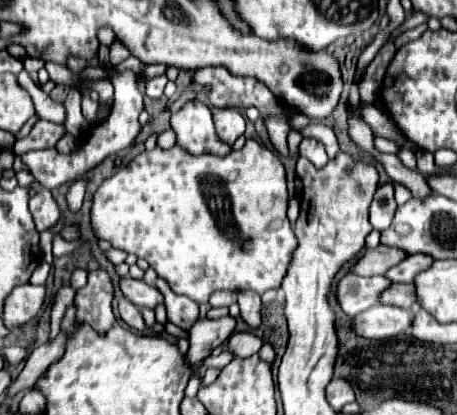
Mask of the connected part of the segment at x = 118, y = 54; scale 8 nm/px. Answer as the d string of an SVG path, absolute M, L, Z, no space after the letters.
M114 41L114 45L112 45L110 49L112 49L112 51L110 51L112 65L114 65L114 63L120 63L120 61L124 61L124 59L130 57L130 51L128 51L124 45L120 45L120 41Z

